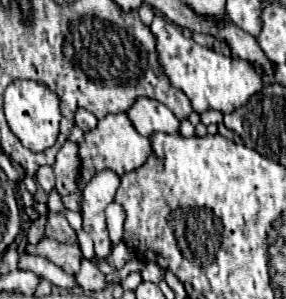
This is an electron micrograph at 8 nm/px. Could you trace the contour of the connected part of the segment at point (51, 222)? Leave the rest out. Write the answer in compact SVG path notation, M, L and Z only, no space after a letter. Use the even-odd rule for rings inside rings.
M48 211L46 221L46 237L56 239L60 243L76 243L76 233L64 215Z

